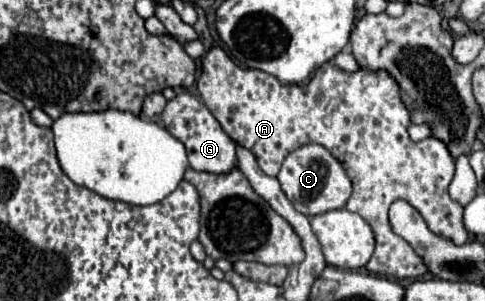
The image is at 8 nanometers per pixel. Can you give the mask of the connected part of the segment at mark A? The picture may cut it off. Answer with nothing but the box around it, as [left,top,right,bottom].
[197,47,469,279]

